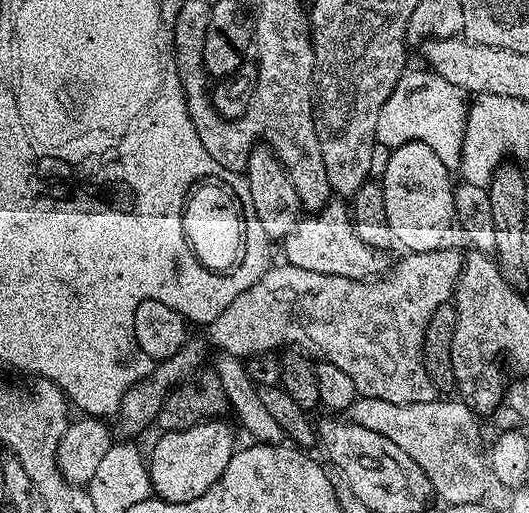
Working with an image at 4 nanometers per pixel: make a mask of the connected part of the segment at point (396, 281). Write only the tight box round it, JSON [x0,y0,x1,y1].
[209,249,463,404]

